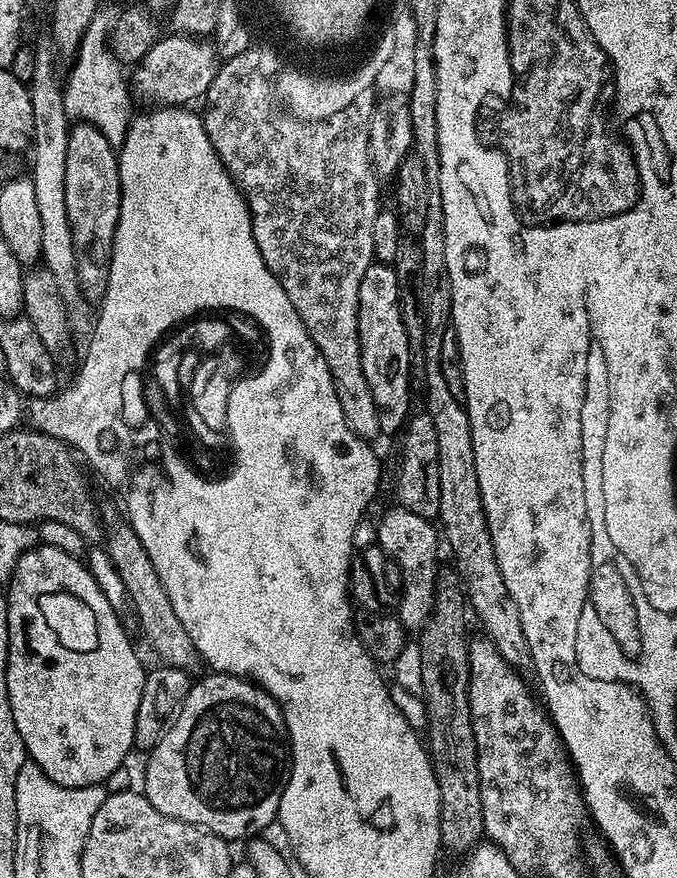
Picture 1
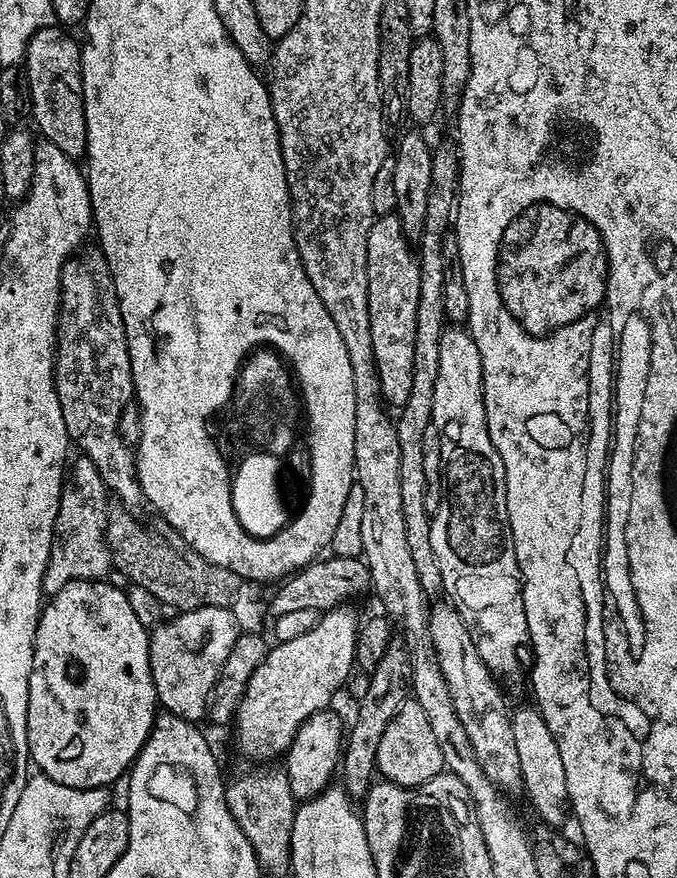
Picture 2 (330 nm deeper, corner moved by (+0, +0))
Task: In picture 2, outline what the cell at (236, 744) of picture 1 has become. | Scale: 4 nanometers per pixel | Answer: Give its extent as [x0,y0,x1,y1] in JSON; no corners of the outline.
[234,606,358,762]

